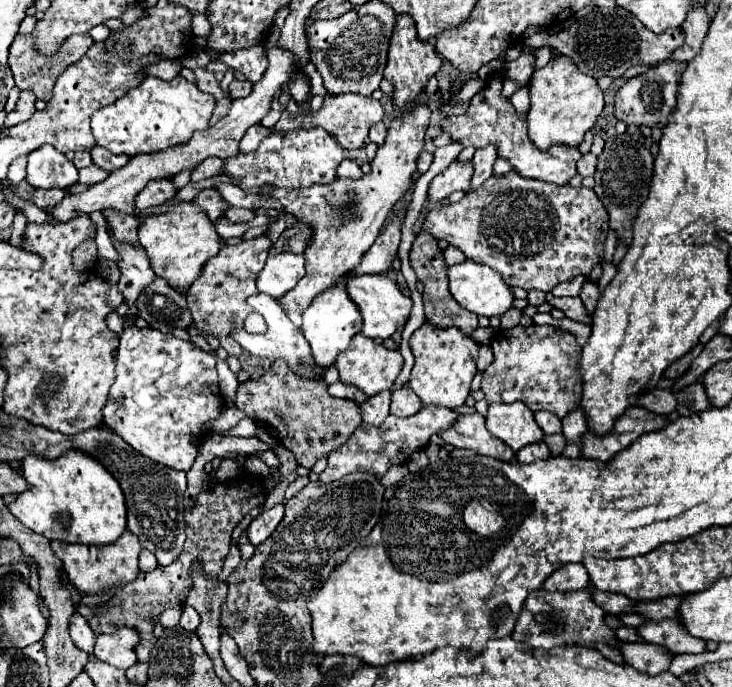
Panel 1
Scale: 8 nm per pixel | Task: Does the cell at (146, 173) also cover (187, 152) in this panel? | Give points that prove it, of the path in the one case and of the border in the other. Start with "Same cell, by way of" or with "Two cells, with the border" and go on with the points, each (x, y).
Same cell, by way of (152, 165)

